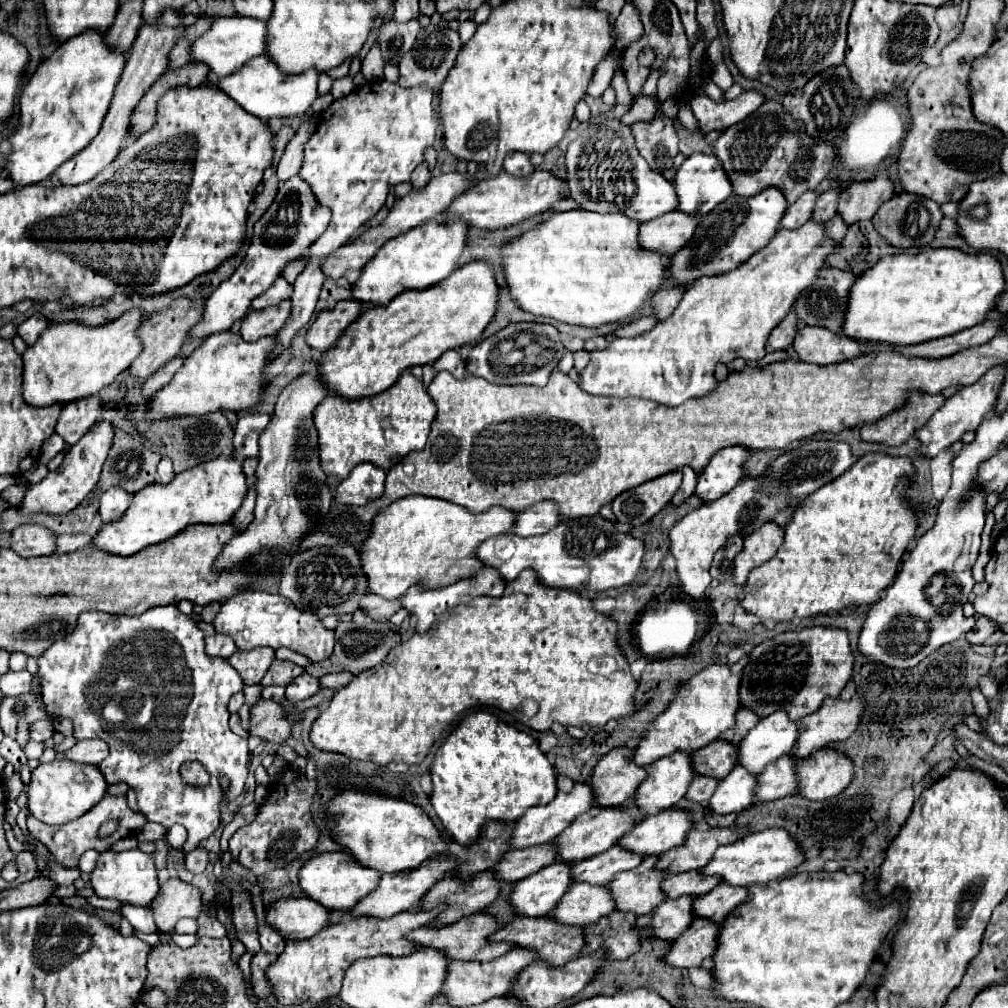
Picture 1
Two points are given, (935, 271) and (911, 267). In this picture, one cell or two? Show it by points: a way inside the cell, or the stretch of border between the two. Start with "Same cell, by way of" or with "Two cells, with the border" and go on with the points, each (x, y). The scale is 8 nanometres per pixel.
Same cell, by way of (921, 264)

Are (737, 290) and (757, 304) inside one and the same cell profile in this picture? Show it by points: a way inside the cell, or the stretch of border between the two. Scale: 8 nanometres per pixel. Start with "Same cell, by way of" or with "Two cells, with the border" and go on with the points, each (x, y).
Same cell, by way of (748, 292)

